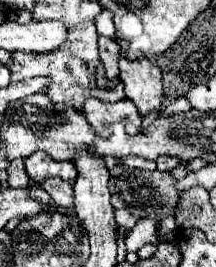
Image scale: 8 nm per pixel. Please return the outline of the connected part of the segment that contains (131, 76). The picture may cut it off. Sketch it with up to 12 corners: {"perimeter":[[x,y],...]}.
{"perimeter":[[117,40],[125,94],[141,114],[161,108],[161,68],[129,60],[127,40]]}

